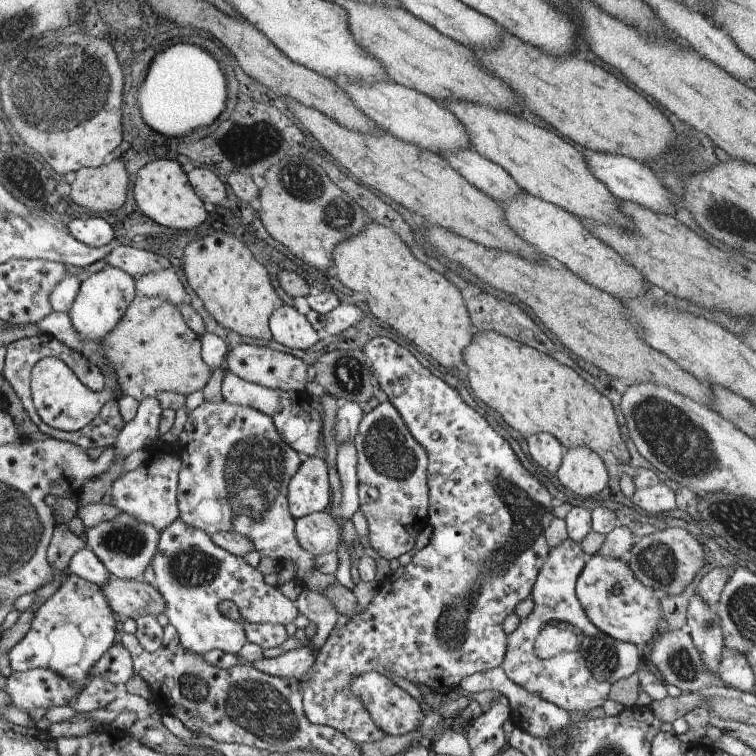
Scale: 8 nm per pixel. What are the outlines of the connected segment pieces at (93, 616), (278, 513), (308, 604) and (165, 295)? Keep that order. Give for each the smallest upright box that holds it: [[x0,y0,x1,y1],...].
[[8,573,114,686],[177,401,315,582],[295,588,338,652],[136,268,188,306]]

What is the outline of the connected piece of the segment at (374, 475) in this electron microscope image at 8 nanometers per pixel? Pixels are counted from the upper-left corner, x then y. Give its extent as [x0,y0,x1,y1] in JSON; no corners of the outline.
[354,401,430,560]

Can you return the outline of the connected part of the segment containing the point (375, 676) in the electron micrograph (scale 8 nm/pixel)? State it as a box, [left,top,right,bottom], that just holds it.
[350,672,425,736]

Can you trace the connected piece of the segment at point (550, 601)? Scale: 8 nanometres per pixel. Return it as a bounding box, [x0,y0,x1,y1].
[501,538,640,712]

